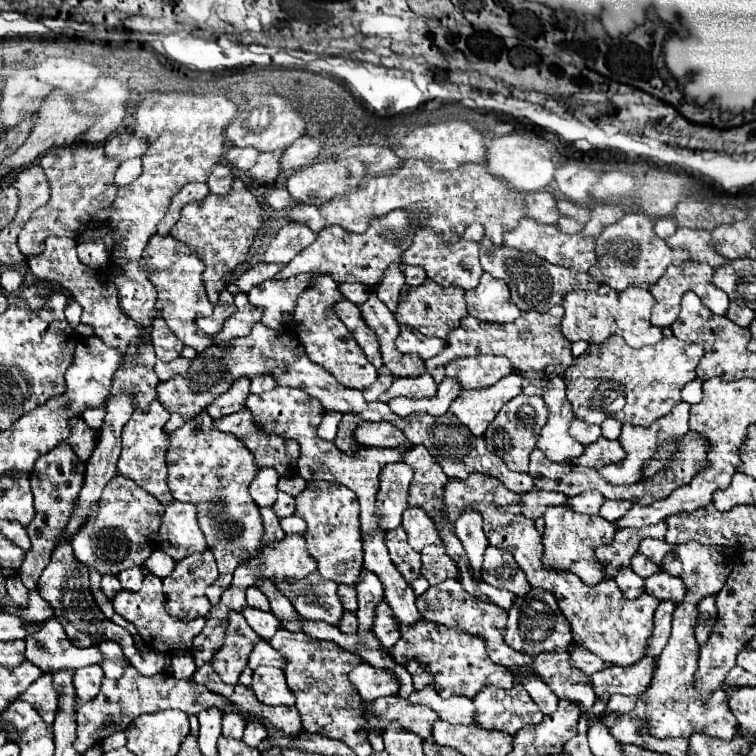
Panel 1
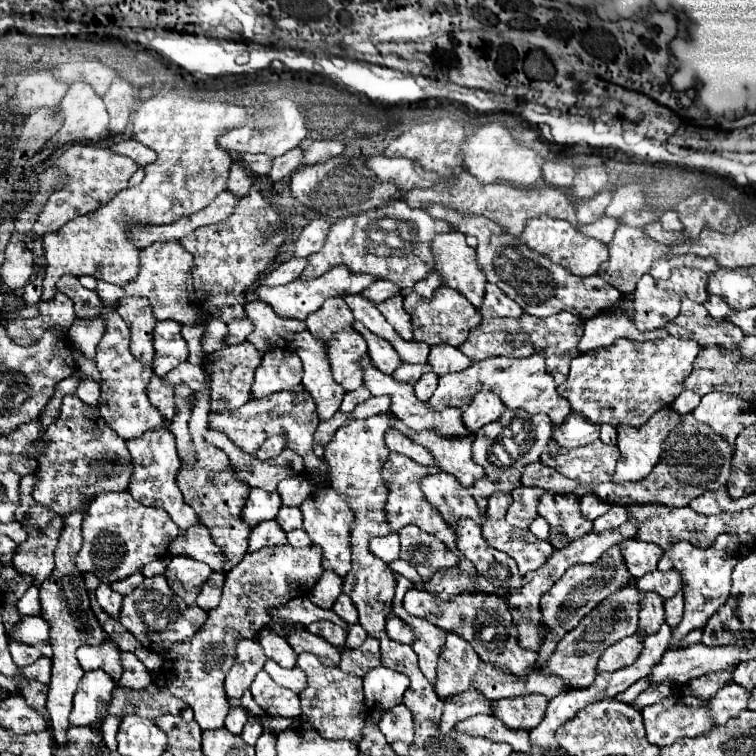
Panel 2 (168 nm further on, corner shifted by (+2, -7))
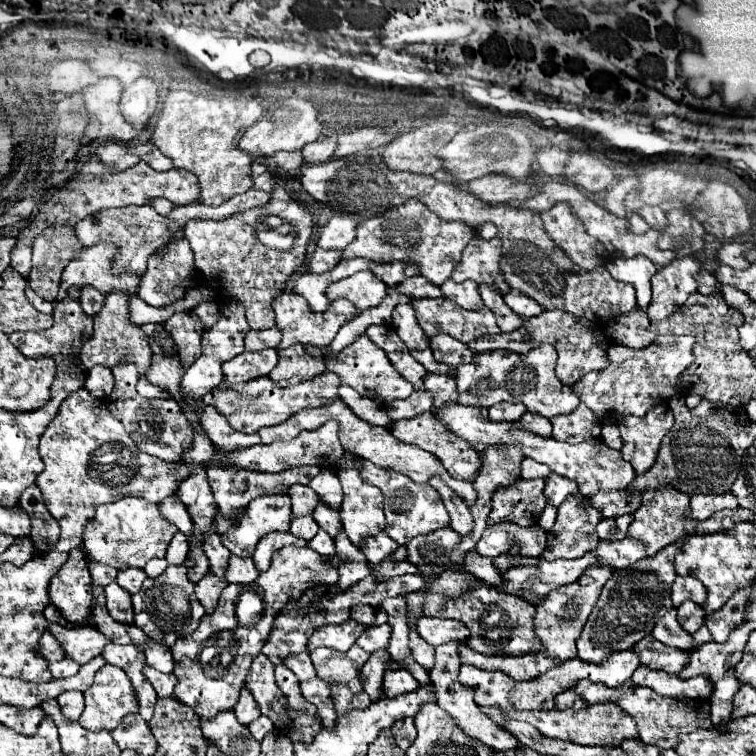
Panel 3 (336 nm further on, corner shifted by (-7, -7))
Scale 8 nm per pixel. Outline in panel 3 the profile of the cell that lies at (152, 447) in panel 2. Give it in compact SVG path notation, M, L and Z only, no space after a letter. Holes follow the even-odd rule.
M213 533L211 537L205 539L203 543L203 549L205 549L205 555L209 559L209 565L211 565L211 573L217 575L219 579L223 579L225 575L225 569L227 569L227 561L229 561L229 549L225 549L221 545L221 539L217 533Z

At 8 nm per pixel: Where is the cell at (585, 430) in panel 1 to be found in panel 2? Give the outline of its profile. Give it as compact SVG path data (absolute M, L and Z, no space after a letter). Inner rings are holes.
M570 413L564 425L556 427L552 433L552 437L556 437L560 447L564 449L576 449L576 447L588 445L594 439L598 439L598 435L600 435L600 425L588 423L588 419L576 413Z

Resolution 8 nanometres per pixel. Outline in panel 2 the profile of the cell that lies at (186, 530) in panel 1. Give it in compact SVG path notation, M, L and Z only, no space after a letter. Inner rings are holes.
M194 525L184 531L180 531L168 545L168 553L172 557L186 555L196 561L208 563L214 571L220 571L220 565L224 563L224 557L220 555L220 549L212 543L212 537L208 535L208 527Z

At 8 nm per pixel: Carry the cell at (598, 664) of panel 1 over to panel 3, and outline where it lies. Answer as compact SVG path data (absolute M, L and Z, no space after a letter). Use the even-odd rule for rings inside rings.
M651 635L641 639L641 643L637 643L635 647L637 655L641 655L641 665L663 669L671 675L679 675L689 665L689 655L685 655L685 651L677 651L675 647L663 645Z

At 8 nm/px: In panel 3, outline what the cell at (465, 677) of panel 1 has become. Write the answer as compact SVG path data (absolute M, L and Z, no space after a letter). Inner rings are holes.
M581 681L577 687L573 687L581 699L585 699L589 705L593 703L617 703L619 707L623 707L625 711L629 711L629 715L633 715L637 729L639 729L639 739L643 743L656 745L662 749L675 748L678 745L678 733L691 733L697 729L711 729L711 713L709 713L709 699L687 699L682 697L667 697L657 695L653 689L649 687L637 687L631 681L617 685L617 687L609 687L603 683L585 683Z

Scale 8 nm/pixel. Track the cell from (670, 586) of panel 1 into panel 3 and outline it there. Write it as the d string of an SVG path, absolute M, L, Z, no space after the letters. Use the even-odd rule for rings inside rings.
M685 601L681 607L677 607L677 619L679 619L681 627L685 627L685 631L695 633L703 625L705 613L697 603Z

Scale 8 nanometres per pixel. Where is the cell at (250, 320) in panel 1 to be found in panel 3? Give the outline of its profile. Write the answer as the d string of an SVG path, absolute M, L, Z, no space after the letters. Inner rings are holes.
M291 291L281 293L281 295L273 301L273 311L275 311L275 315L277 315L277 327L279 327L279 331L283 333L283 341L281 341L279 349L287 349L287 347L291 347L291 345L295 345L295 343L309 343L309 345L325 347L325 345L329 345L329 343L335 339L337 331L339 331L347 321L351 321L353 317L359 315L359 309L357 309L353 303L349 303L347 299L331 301L331 305L329 305L325 311L315 313L315 311L311 311L309 303L307 303L301 295L295 295L295 293L291 293Z

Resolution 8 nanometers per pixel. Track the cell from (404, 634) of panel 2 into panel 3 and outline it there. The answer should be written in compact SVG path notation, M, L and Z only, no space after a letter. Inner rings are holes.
M423 617L417 621L419 635L431 645L443 645L449 641L465 643L469 637L469 629L455 619L437 619L437 617Z

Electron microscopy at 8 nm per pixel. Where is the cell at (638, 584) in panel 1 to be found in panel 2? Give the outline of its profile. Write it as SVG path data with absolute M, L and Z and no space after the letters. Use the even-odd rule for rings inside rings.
M642 591L640 599L640 623L644 623L644 631L656 631L656 623L664 621L664 597L654 591Z

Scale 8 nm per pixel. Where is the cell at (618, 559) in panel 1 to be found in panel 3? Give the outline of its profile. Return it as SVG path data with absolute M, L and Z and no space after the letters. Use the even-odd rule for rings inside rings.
M589 567L575 583L569 583L569 585L563 585L563 587L551 591L547 595L547 601L543 601L541 605L535 607L533 631L541 643L537 653L525 653L525 655L517 655L517 657L515 655L513 657L511 655L483 655L463 643L457 649L461 663L473 665L473 667L479 667L485 671L503 671L509 677L513 677L515 681L531 681L531 679L539 677L541 673L545 673L549 667L557 667L557 663L577 657L575 639L581 635L583 625L585 625L591 609L597 603L597 595L601 593L601 587L605 585L605 581L609 579L611 573L613 571L609 571L609 567Z

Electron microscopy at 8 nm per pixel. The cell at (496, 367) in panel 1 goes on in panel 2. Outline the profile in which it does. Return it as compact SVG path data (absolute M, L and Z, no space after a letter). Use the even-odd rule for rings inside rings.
M434 345L430 347L428 363L432 365L432 371L442 377L446 373L460 373L472 365L472 361L452 345Z

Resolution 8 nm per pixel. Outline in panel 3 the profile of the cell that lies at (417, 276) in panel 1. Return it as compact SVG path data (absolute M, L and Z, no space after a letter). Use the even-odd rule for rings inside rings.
M447 279L443 285L441 285L441 291L447 299L453 299L459 307L465 307L465 309L481 309L485 307L483 305L483 299L479 295L479 285L473 283L473 281L465 281L465 283L453 283L451 279Z

